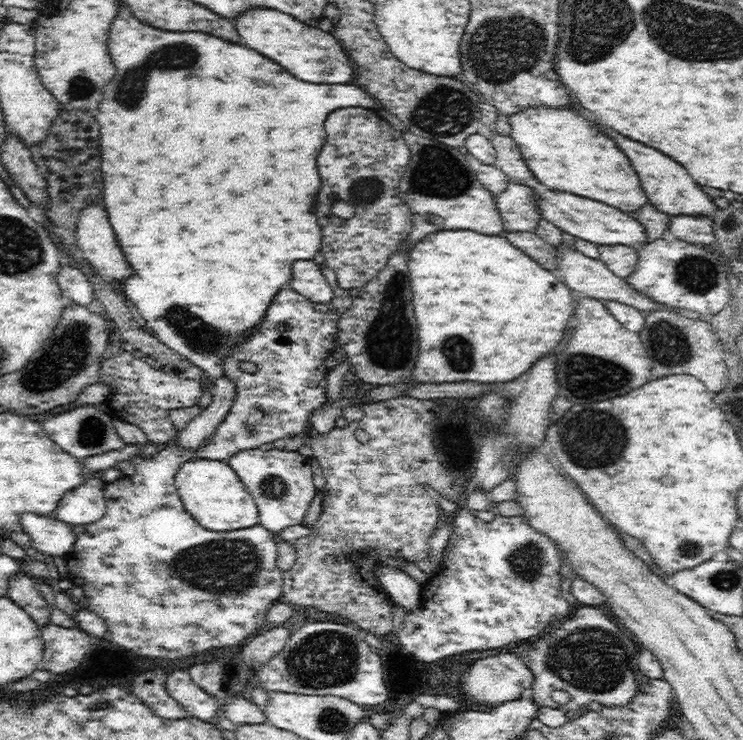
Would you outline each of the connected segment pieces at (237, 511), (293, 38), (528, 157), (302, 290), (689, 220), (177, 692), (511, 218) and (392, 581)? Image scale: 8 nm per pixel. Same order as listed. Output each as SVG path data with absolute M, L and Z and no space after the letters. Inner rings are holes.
M206 459L184 462L175 476L175 486L184 508L207 530L224 532L259 524L255 501L228 463Z
M252 8L242 12L236 18L236 30L240 34L240 46L248 46L252 50L260 50L260 54L272 58L280 66L284 66L290 74L306 82L320 84L348 84L354 82L356 72L354 63L342 44L332 32L319 27L312 27L293 18L290 14L268 10L268 8Z
M528 106L510 117L509 123L511 137L542 188L594 198L627 213L648 202L628 156L586 118L578 116L575 110L566 106Z
M312 260L294 262L288 286L314 303L330 302L334 297L332 287L322 275L320 267Z
M677 214L671 217L668 229L677 239L697 245L716 245L713 222L710 217Z
M184 669L174 671L167 676L166 690L188 716L194 716L204 722L214 722L218 710L222 708L218 699L202 690Z
M509 181L508 186L497 196L496 206L501 214L505 230L534 232L542 220L534 205L536 189Z
M382 563L375 570L375 577L381 588L386 589L388 597L406 612L420 610L422 607L422 587L410 574L400 568Z

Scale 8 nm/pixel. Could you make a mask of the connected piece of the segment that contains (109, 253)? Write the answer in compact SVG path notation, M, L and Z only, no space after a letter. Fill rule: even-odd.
M90 204L82 208L74 233L79 250L92 268L117 283L132 276L134 270L128 266L128 260L116 242L104 206Z

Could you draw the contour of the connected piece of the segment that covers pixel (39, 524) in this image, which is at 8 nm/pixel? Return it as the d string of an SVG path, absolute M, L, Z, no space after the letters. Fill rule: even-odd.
M24 514L19 522L22 532L30 535L31 546L41 553L64 556L76 542L77 535L72 531L72 525L51 516L39 514Z

